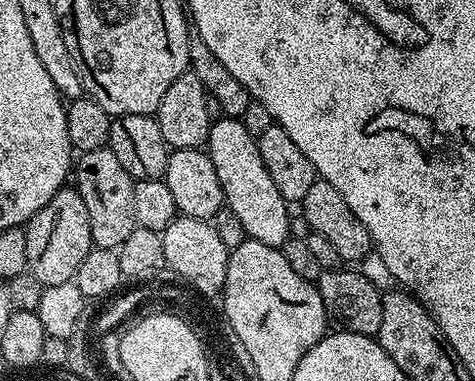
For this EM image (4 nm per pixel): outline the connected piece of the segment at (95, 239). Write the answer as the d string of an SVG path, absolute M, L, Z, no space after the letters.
M110 147L89 151L78 158L73 169L73 185L79 190L81 199L85 199L85 211L89 211L89 231L91 244L96 249L114 249L133 235L136 229L133 215L133 187L136 180L121 167L117 155Z

